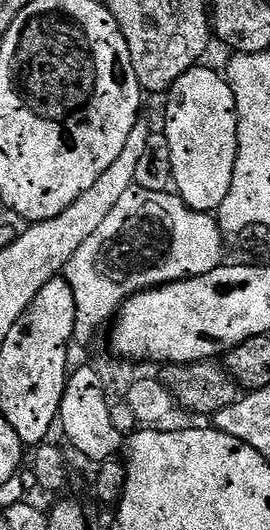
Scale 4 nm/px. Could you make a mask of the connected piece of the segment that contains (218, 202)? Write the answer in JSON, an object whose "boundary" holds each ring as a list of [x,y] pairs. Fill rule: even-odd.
{"boundary":[[[213,68],[187,70],[172,84],[164,101],[163,131],[171,146],[171,170],[176,195],[191,210],[216,213],[231,190],[237,157],[237,107],[228,79]]]}

